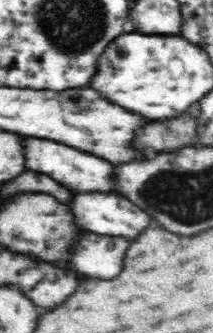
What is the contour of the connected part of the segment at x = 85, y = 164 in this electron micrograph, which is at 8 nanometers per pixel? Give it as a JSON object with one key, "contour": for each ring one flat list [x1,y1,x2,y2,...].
{"contour":[[21,136,19,138,21,154,23,154,23,168,31,172,45,172,51,174,55,180,67,180,79,190,107,190,107,176,109,176,109,162,101,160,93,154,79,152,77,148,71,148,67,144,47,140,47,138,35,138,35,136]]}

